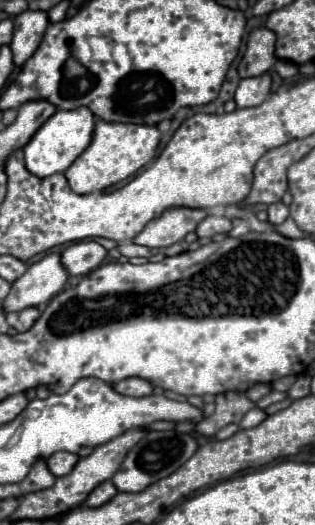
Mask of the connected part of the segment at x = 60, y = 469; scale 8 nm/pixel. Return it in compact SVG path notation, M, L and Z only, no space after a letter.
M61 451L61 453L53 453L49 459L47 459L47 467L49 471L55 475L55 477L63 477L67 475L75 463L77 463L77 455L75 453L67 453L67 451Z

